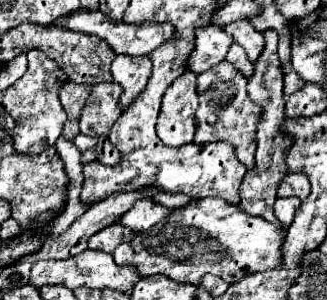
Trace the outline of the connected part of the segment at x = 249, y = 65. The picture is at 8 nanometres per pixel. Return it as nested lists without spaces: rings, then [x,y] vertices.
[[[231,44],[227,52],[227,62],[231,62],[237,70],[241,70],[243,76],[251,76],[253,72],[253,62],[247,60],[247,54],[243,52],[243,48],[239,48],[239,44]]]

